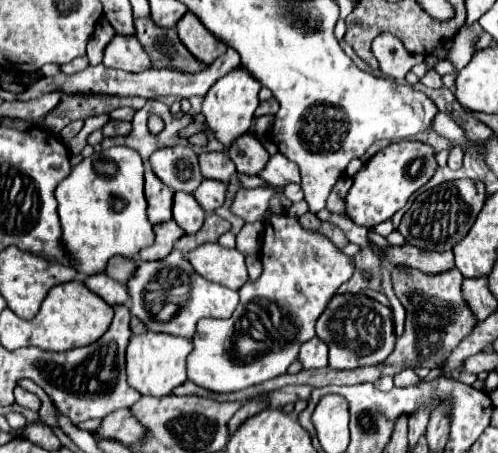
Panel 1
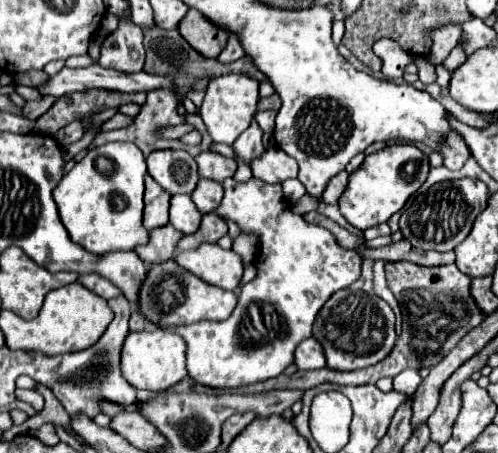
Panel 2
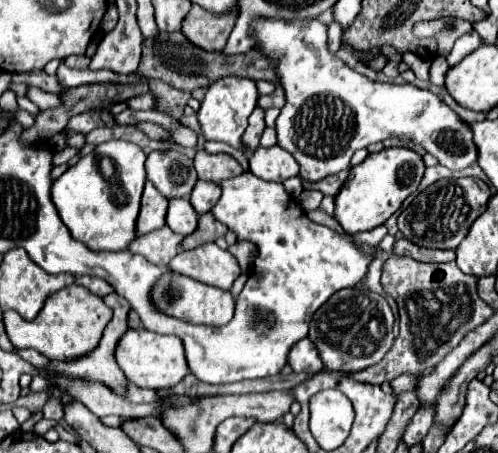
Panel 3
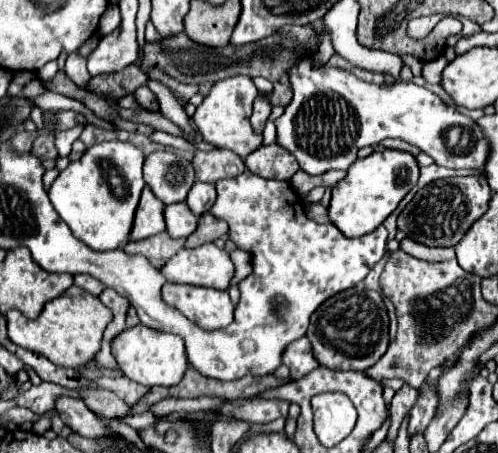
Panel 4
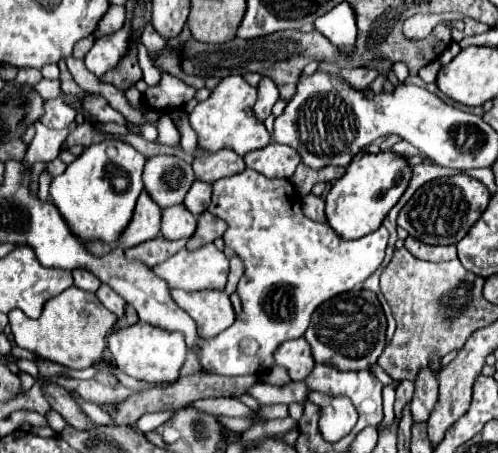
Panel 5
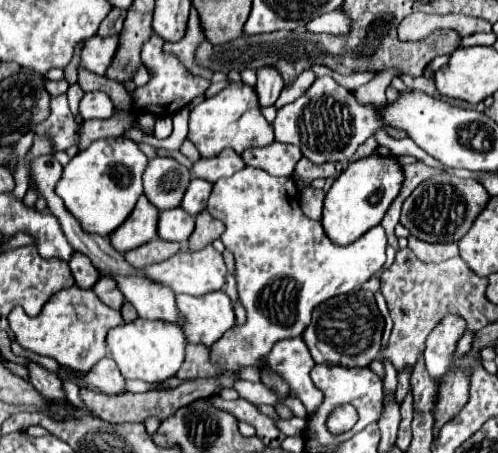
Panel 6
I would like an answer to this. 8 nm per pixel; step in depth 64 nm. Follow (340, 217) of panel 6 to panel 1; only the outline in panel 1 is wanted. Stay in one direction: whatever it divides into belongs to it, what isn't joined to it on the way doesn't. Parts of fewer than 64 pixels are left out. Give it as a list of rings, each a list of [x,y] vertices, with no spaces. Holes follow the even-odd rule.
[[[414,140],[390,144],[388,148],[374,154],[354,176],[354,184],[346,196],[348,216],[352,218],[352,222],[364,228],[376,226],[392,218],[408,202],[408,198],[434,176],[436,168],[438,168],[436,152],[432,146],[414,142]],[[432,154],[434,154],[434,160],[432,160]]]

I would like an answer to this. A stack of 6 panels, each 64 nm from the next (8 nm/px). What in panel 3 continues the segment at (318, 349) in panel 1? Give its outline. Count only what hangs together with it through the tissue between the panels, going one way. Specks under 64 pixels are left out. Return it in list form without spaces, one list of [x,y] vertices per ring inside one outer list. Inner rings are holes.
[[[310,338],[300,340],[288,356],[288,364],[292,366],[294,372],[320,372],[324,368],[320,354],[316,352],[316,346],[312,344]]]

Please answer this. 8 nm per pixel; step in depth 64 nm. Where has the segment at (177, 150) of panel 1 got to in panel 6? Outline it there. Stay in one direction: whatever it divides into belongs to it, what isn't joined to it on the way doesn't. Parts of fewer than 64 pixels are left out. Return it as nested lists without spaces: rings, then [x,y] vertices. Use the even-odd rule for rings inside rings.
[[[154,158],[144,170],[144,194],[158,210],[176,208],[192,180],[186,166],[174,158]]]

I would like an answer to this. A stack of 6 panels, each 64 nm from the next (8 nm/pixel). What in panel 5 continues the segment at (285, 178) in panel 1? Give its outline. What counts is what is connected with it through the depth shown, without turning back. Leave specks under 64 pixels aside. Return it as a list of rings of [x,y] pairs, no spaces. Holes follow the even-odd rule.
[[[270,142],[266,148],[248,152],[244,156],[248,168],[268,176],[268,178],[290,178],[300,164],[300,156],[296,150]]]

